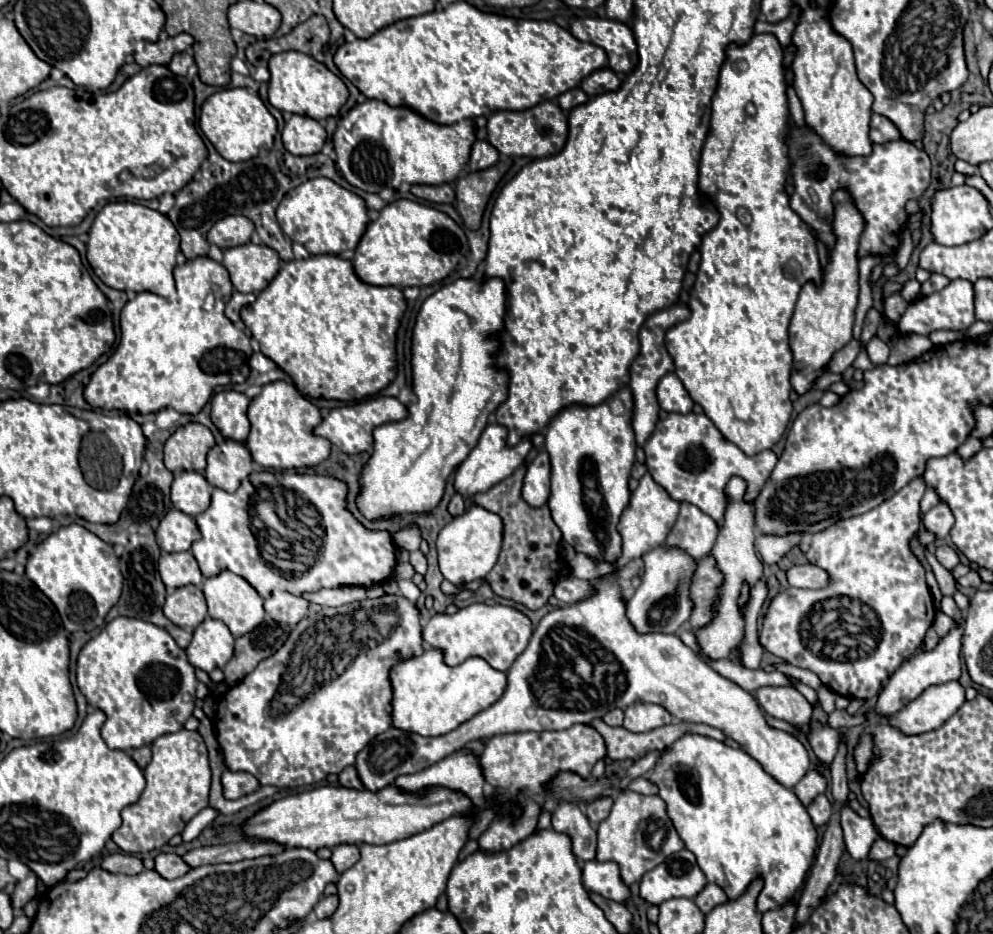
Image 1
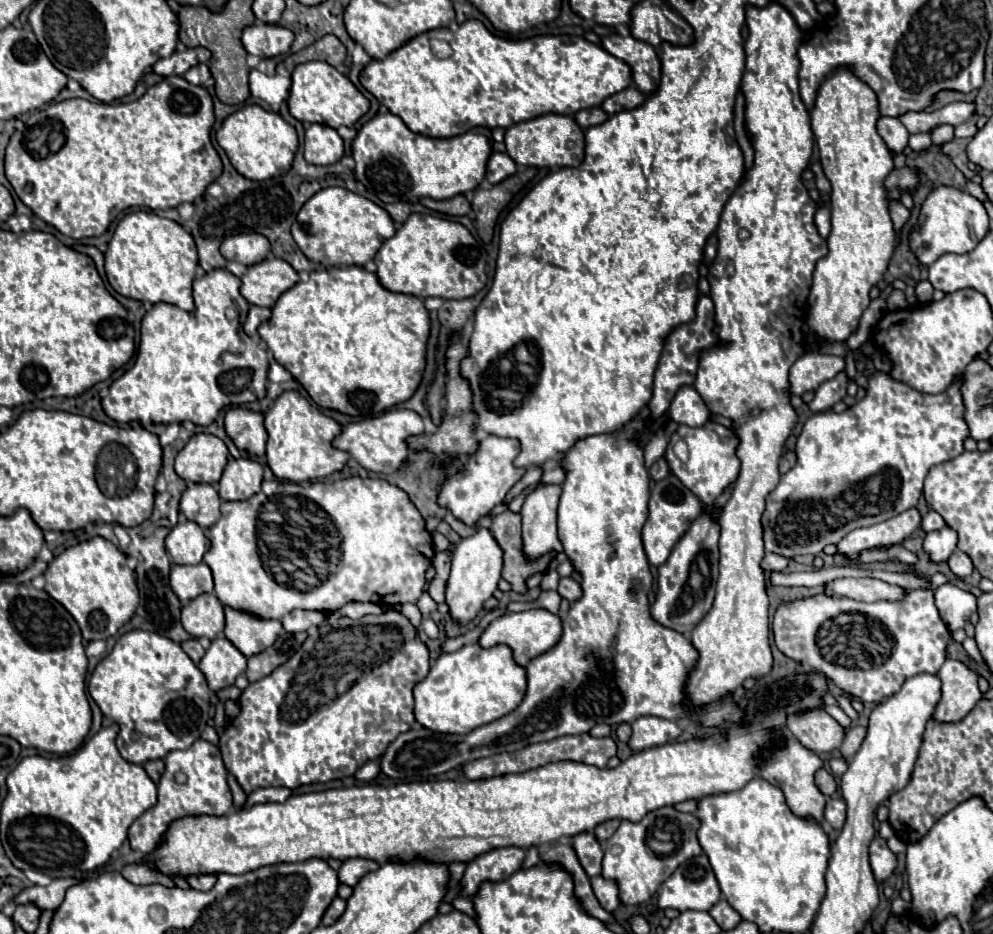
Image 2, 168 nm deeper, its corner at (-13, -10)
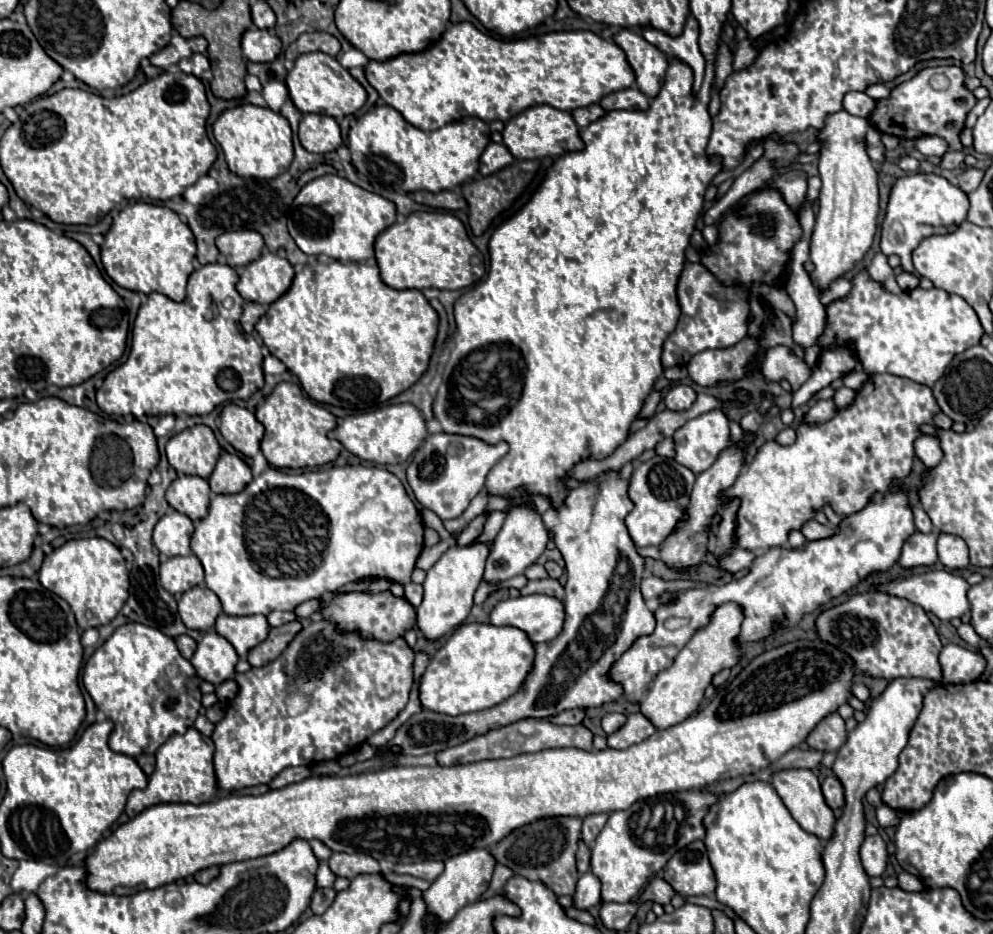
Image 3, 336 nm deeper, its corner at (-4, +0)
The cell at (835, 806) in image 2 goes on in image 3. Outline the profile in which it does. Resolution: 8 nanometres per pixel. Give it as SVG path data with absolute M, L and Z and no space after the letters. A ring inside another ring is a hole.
M827 776L821 784L823 788L823 796L827 800L827 804L833 808L833 810L839 810L845 806L845 796L843 796L843 786L839 782L837 776Z

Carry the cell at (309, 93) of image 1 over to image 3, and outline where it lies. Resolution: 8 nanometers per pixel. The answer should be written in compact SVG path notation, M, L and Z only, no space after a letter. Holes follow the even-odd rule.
M321 52L301 54L295 60L293 70L289 70L285 84L289 88L289 96L291 96L293 104L305 114L315 112L315 114L327 114L327 116L339 118L339 116L357 112L367 100L365 88L349 74L349 70L343 68L337 62L337 58L321 54Z

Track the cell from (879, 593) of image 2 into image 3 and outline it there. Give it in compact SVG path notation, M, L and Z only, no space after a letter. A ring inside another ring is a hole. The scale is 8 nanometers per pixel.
M931 570L919 576L909 576L909 578L897 578L889 584L879 586L881 592L905 598L917 606L921 606L925 612L935 614L939 620L951 620L951 618L961 618L965 612L969 612L969 600L967 600L967 592L969 592L969 584L965 578L955 576L951 572L945 570Z

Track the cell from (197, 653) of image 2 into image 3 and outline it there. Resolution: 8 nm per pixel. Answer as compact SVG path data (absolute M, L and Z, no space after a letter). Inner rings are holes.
M179 636L175 642L177 642L177 648L179 648L181 656L189 660L189 658L193 656L193 652L195 652L195 646L197 646L197 642L195 642L191 636Z

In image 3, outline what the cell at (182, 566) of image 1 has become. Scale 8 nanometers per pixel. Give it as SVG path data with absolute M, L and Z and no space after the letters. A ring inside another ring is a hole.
M193 554L167 558L160 564L159 581L171 594L187 592L189 588L203 584L203 566Z

